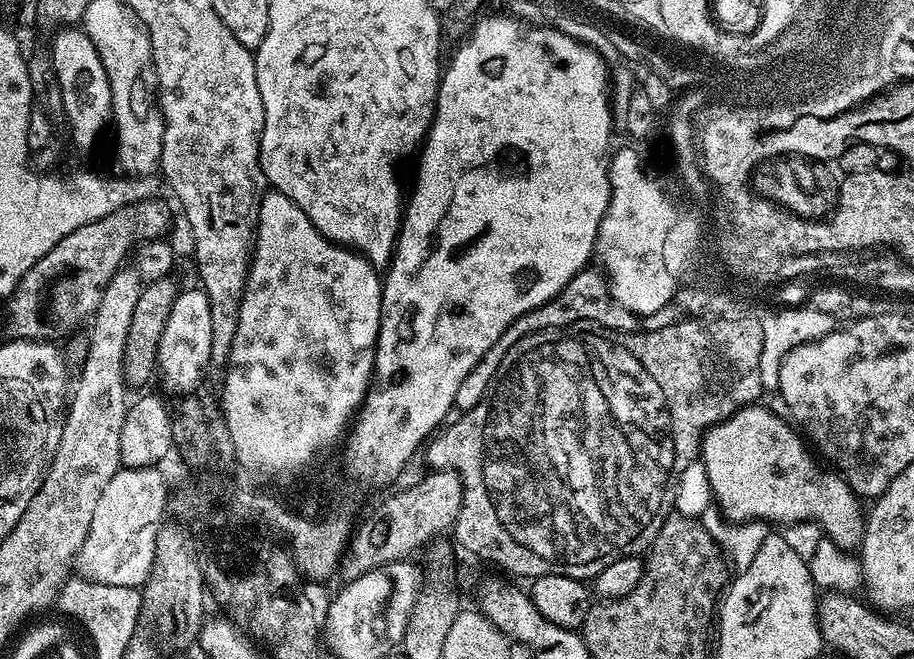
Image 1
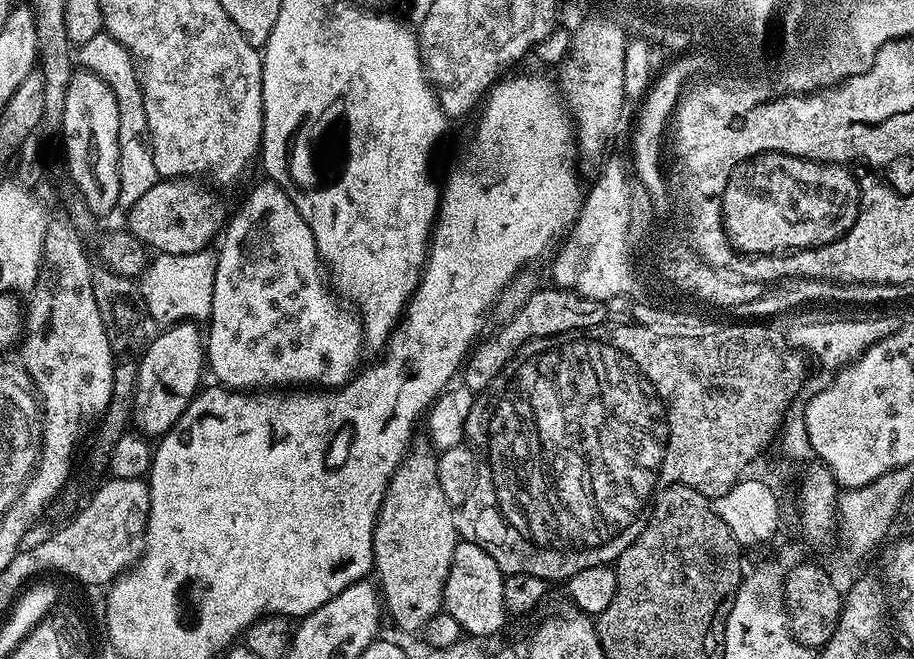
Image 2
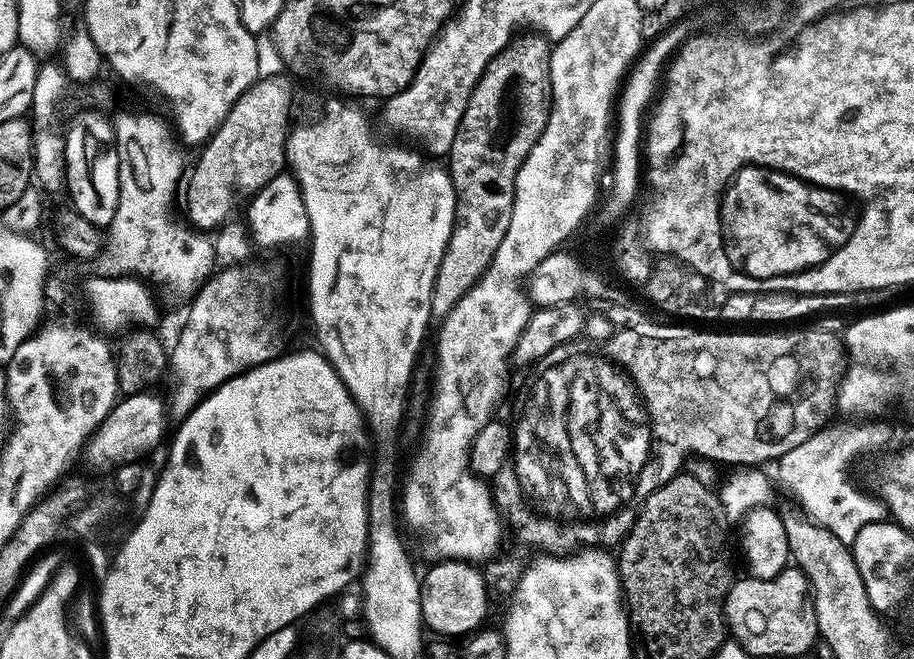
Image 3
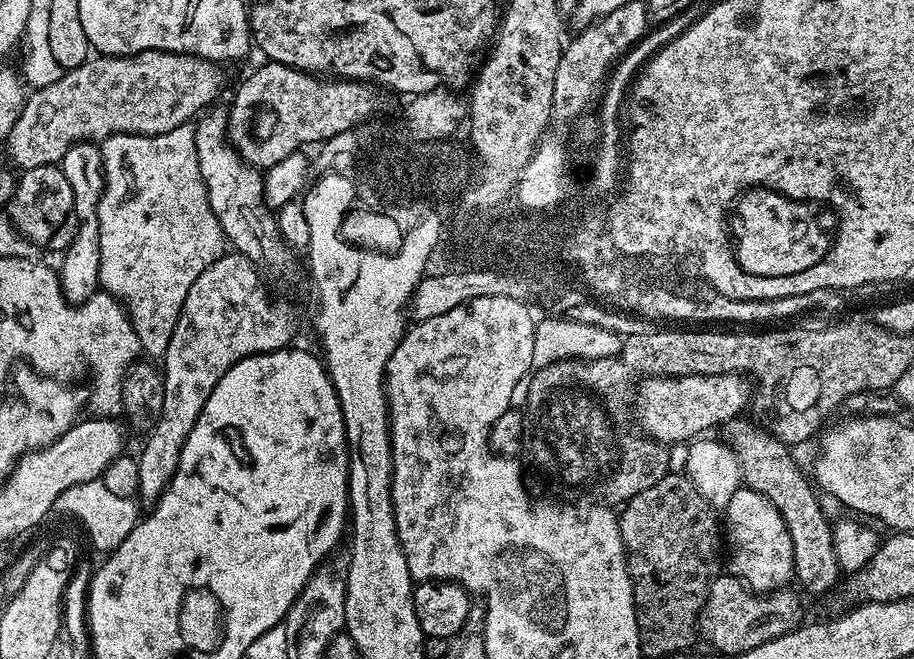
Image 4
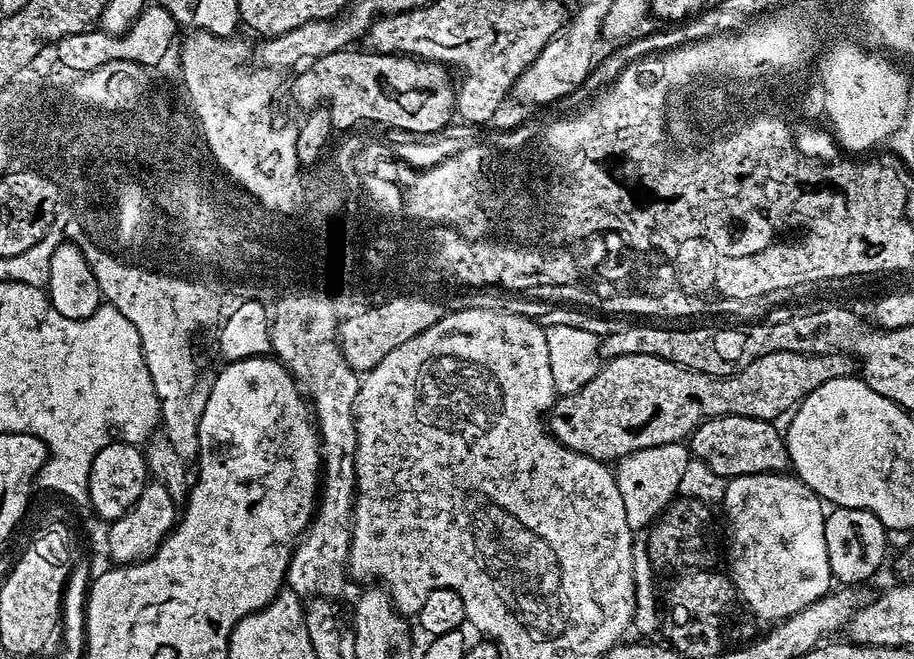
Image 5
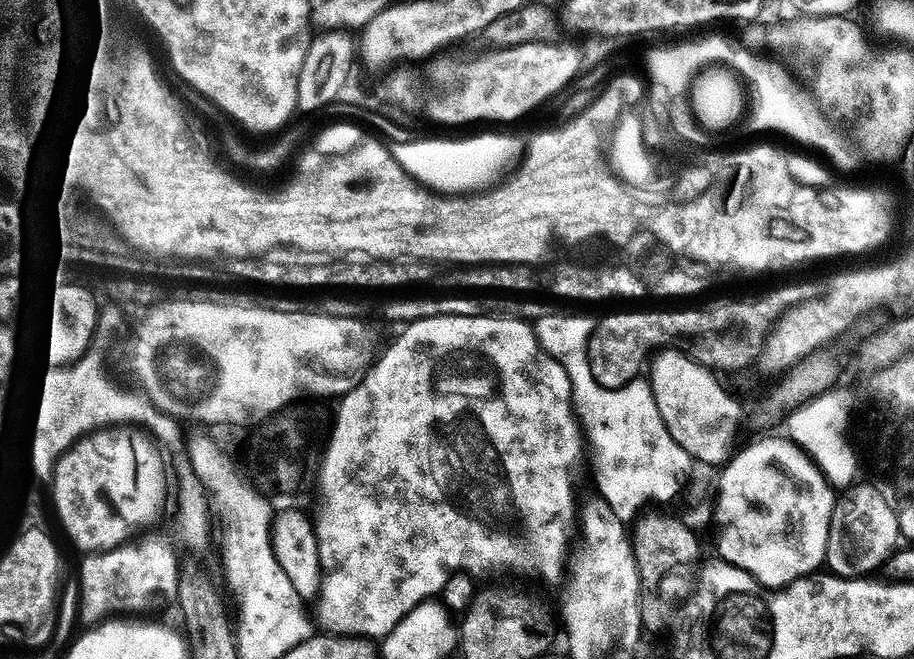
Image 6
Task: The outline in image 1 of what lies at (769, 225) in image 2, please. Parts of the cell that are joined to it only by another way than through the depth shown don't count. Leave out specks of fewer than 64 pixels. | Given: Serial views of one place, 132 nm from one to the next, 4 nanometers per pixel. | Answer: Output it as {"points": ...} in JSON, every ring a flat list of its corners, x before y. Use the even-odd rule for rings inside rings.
{"points":[[772,154,764,160,758,160,754,180,749,182,749,188,754,196,764,197,789,213,792,211,803,222,810,222,812,226,828,226,838,222,842,216,842,210,846,206,844,200,848,180,852,178,834,164,818,164,814,160,790,154]]}

